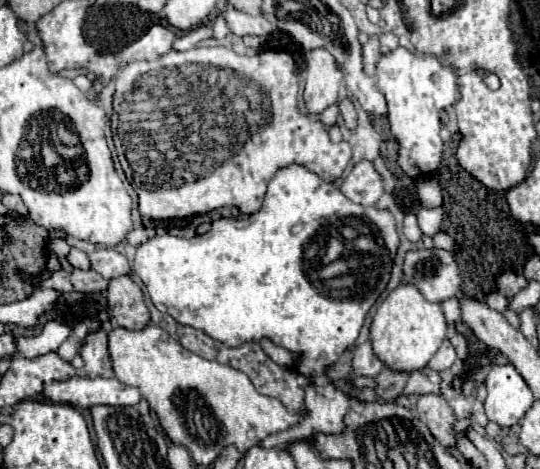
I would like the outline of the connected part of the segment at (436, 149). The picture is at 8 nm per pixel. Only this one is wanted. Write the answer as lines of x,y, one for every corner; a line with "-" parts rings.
398,47
386,55
380,55
376,63
376,87
388,101
388,121
392,135
396,137
400,151
398,151
398,165
410,175
412,179
430,175
438,169
442,159
442,139
440,139
440,127
442,127
442,113
446,107
452,107
460,101
458,93
458,75
456,69
450,65
442,65
436,55
420,55
418,51
408,51
406,47

